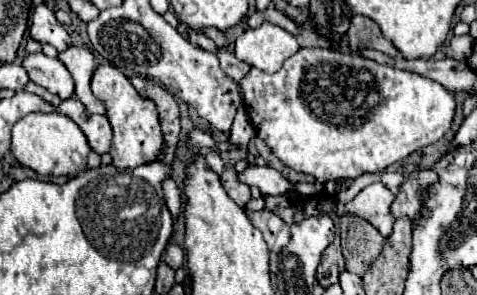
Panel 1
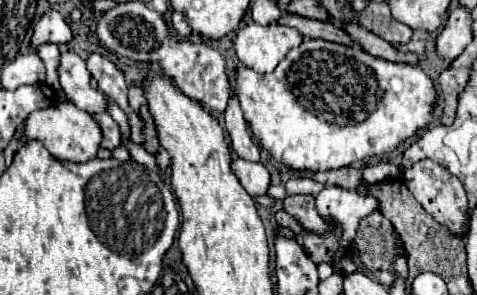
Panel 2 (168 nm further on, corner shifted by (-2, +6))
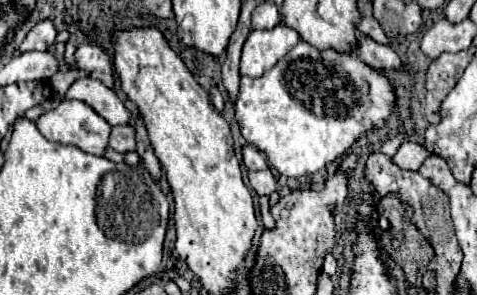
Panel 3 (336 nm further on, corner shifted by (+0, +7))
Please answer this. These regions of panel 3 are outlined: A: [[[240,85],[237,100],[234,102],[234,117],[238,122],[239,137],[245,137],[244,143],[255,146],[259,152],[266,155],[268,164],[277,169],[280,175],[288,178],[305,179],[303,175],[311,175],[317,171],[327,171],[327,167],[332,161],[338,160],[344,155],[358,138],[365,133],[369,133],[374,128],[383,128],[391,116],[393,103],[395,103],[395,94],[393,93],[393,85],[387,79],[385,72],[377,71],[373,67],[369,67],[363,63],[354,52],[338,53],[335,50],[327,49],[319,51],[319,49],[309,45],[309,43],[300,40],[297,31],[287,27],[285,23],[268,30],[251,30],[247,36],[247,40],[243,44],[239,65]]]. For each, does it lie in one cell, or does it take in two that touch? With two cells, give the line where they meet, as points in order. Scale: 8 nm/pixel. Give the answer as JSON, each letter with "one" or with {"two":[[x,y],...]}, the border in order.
{"A":{"two":[[299,39],[278,61],[260,76],[240,76]]}}

